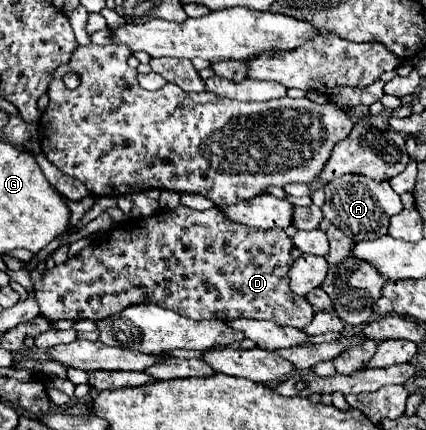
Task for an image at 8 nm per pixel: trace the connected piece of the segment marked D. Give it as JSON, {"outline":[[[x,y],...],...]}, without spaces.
{"outline":[[[178,206],[176,210],[166,210],[166,212],[158,212],[150,218],[132,218],[126,222],[118,222],[114,224],[108,232],[104,232],[100,238],[96,238],[94,242],[90,242],[86,248],[80,250],[80,254],[68,262],[64,262],[62,266],[52,266],[50,270],[46,270],[42,274],[42,282],[34,284],[34,292],[36,292],[36,302],[40,306],[40,314],[48,320],[96,320],[102,316],[110,316],[110,312],[122,312],[122,308],[136,304],[136,302],[152,302],[158,304],[162,308],[170,308],[182,316],[194,318],[194,320],[202,320],[202,318],[256,318],[256,320],[274,320],[276,324],[286,324],[286,326],[294,326],[294,328],[302,328],[306,324],[310,324],[310,304],[306,298],[302,296],[294,296],[290,292],[290,286],[286,284],[286,268],[290,268],[290,262],[294,262],[294,258],[290,256],[292,250],[292,240],[284,234],[284,230],[280,228],[270,228],[270,230],[256,230],[256,228],[238,228],[238,224],[228,224],[228,220],[218,214],[218,208],[210,208],[204,212],[192,210],[188,206]]]}

